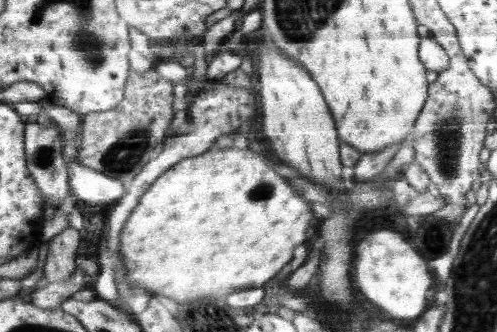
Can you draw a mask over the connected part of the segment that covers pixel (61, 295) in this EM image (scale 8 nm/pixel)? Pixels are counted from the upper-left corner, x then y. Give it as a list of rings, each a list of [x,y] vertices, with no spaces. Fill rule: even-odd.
[[[79,268],[72,279],[56,283],[49,282],[45,288],[34,292],[32,302],[41,308],[62,308],[72,295],[85,289],[84,285],[86,285],[86,272]]]

